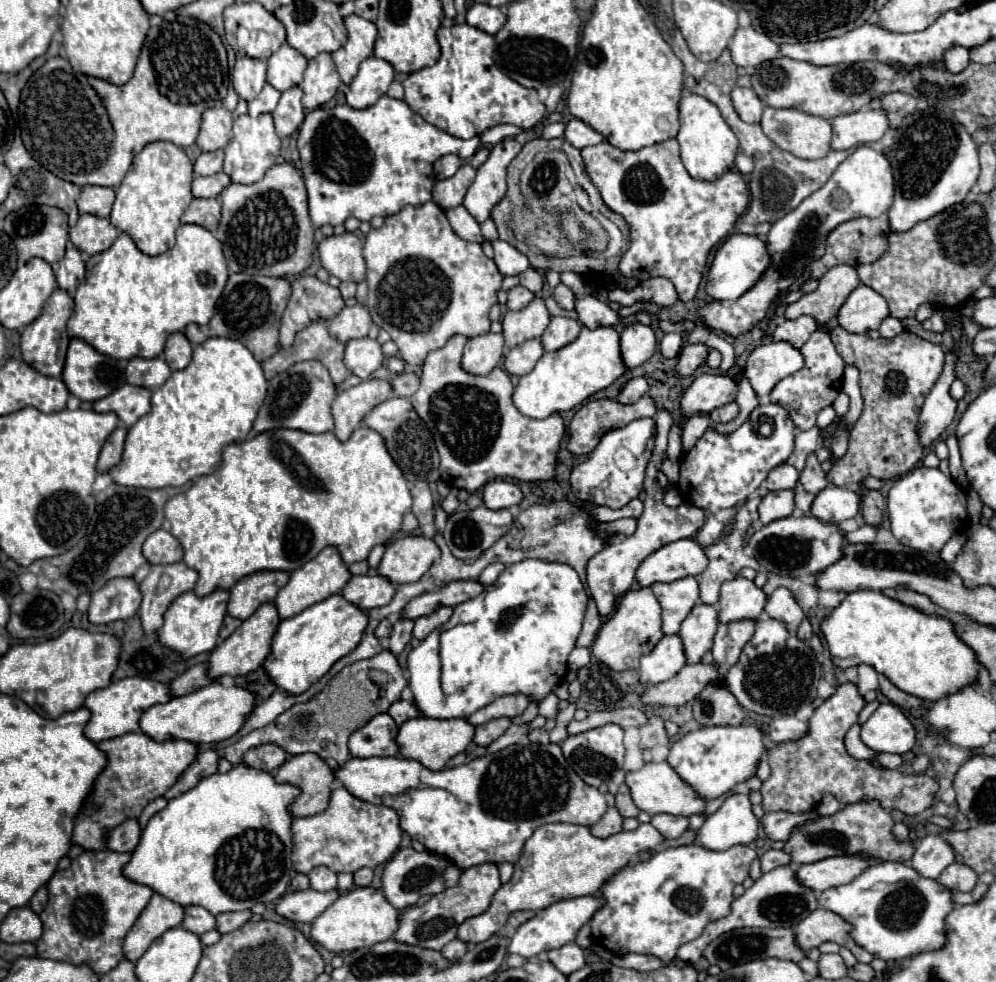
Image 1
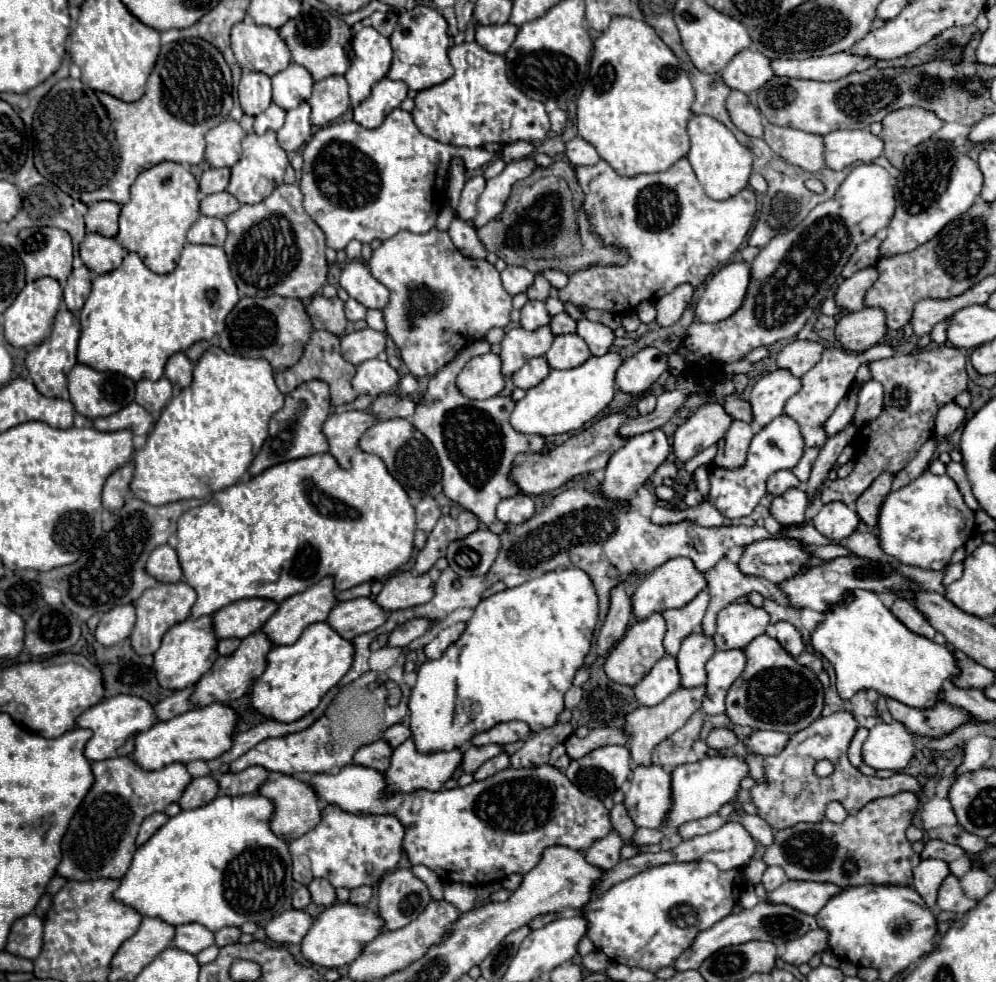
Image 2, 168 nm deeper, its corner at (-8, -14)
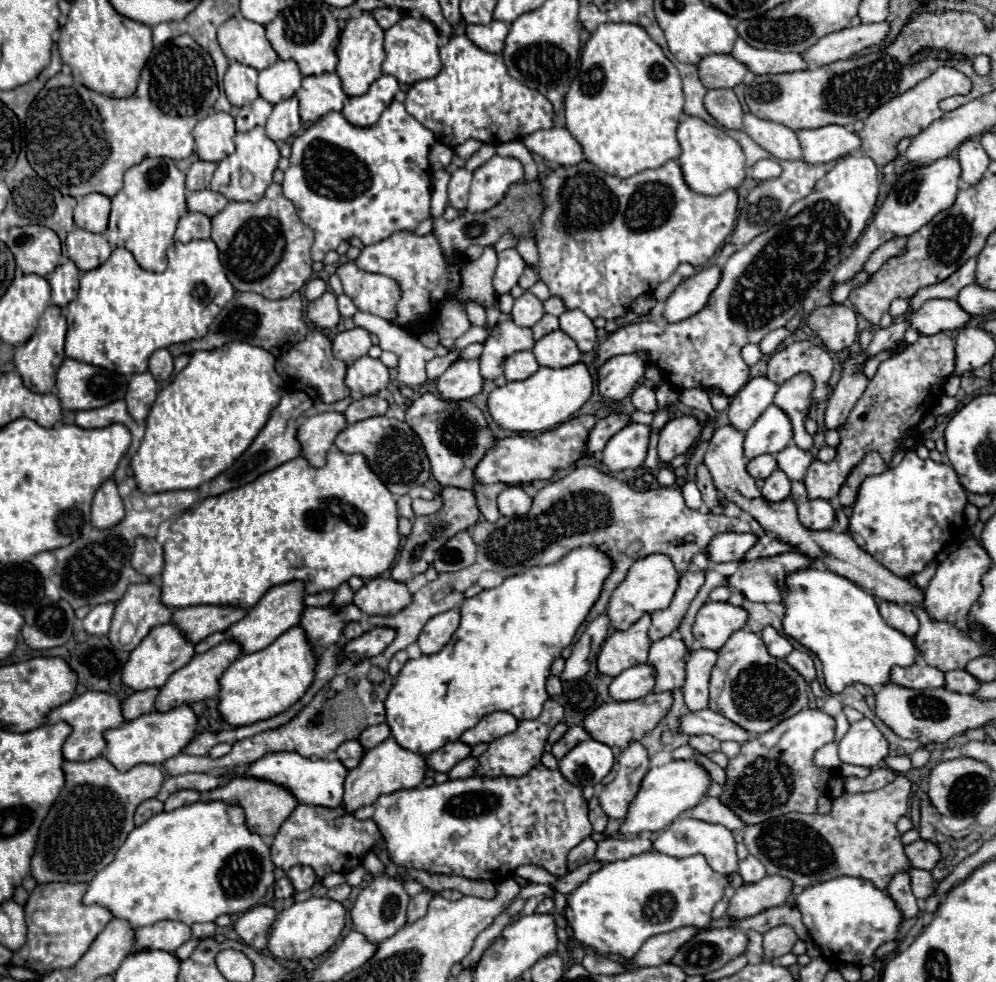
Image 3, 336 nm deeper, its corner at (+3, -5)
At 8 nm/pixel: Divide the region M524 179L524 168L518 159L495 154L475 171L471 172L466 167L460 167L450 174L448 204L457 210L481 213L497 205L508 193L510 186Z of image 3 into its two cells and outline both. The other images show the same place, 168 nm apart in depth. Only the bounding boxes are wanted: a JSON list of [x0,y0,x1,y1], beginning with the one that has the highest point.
[[468,154,524,213],[448,167,473,210]]

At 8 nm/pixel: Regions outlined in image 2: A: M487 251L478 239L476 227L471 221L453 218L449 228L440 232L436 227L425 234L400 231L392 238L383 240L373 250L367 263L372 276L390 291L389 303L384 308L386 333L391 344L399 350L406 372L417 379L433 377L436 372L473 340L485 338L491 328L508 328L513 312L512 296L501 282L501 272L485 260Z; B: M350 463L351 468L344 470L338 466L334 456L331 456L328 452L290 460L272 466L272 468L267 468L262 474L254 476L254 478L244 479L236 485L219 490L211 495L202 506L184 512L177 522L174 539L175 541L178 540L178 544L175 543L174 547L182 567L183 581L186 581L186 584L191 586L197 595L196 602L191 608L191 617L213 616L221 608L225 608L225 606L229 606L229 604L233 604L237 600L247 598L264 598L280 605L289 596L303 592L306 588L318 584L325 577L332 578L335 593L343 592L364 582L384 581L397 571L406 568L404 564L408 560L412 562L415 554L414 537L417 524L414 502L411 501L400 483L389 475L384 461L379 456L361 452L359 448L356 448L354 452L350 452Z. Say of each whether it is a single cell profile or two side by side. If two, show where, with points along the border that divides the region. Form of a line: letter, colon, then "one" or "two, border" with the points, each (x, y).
A: two, border (447, 231), (453, 245), (464, 255), (476, 259), (484, 258)
B: one

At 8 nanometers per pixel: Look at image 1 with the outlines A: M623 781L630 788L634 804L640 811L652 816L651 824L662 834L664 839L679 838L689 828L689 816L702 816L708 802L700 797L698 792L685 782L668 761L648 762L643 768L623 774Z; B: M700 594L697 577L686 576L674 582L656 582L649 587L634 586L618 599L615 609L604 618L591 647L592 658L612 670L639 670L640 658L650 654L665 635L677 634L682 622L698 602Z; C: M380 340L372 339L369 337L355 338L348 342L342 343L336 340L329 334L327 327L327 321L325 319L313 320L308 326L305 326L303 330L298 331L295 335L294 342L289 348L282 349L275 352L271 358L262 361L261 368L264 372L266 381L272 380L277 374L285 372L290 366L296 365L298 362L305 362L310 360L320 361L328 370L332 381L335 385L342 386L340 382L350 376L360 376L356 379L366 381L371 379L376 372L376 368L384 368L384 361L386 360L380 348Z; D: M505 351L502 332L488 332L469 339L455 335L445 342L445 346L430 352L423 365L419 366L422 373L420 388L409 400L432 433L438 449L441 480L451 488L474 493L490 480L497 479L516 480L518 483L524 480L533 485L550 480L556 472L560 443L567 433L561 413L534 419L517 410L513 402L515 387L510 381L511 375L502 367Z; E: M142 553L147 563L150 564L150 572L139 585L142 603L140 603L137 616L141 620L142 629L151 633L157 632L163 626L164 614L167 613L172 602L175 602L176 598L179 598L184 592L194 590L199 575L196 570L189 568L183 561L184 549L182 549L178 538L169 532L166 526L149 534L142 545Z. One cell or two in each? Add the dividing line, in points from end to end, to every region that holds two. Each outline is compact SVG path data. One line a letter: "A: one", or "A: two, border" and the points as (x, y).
A: two, border (652, 816), (655, 813), (670, 813), (672, 815), (684, 815), (688, 818)
B: two, border (649, 586), (661, 608), (661, 629), (664, 635)
C: two, border (345, 343), (342, 361), (350, 375)
D: two, border (467, 339), (461, 358), (461, 365), (466, 370), (484, 374), (493, 367), (501, 366)
E: two, border (182, 561), (167, 564), (158, 563), (150, 566)

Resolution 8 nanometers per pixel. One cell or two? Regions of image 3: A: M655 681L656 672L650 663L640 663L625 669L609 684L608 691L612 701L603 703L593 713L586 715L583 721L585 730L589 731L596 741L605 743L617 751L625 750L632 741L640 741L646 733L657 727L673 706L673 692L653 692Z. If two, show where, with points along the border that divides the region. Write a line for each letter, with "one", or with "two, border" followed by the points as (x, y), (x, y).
A: two, border (652, 692), (631, 700), (612, 700)

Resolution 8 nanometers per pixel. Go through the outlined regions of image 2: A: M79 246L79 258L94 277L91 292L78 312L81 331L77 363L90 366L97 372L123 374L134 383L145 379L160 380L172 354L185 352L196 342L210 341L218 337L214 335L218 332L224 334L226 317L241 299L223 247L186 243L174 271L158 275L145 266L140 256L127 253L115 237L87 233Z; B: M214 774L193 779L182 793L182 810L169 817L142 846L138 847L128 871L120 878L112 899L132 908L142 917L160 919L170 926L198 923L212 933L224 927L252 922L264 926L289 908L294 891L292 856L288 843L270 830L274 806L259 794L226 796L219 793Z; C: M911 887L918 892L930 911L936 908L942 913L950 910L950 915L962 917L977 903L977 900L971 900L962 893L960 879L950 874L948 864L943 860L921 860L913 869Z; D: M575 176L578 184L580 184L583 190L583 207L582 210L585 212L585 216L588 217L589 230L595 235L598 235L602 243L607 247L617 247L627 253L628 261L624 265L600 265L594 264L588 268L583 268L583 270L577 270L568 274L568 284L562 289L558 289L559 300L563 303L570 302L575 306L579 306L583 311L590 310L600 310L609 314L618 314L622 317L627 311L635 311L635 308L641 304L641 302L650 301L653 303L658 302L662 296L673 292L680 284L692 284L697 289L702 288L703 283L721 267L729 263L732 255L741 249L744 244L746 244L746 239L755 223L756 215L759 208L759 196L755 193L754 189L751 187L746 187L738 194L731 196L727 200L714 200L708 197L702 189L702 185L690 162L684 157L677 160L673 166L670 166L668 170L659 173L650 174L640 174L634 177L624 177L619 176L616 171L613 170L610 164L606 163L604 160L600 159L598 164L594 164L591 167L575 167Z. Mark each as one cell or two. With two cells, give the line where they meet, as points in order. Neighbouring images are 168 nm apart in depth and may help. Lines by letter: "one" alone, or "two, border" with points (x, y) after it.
A: two, border (127, 253), (114, 269), (94, 276)
B: two, border (218, 792), (207, 803), (192, 809), (182, 810)
C: two, border (950, 874), (939, 884), (937, 889), (935, 899), (937, 907)
D: one

